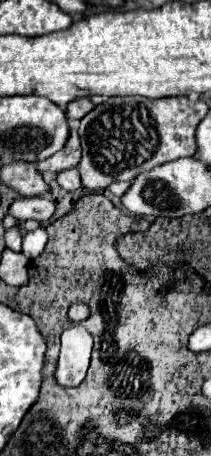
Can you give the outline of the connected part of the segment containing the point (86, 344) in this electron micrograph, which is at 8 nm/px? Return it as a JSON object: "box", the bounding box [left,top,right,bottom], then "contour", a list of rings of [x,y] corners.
{"box":[55,326,93,386],"contour":[[[81,326],[67,328],[61,336],[61,348],[55,379],[61,386],[77,386],[89,368],[93,338]]]}

